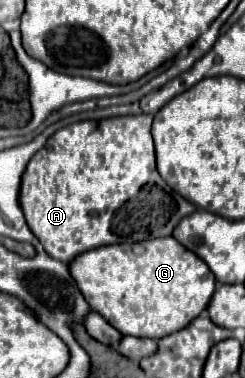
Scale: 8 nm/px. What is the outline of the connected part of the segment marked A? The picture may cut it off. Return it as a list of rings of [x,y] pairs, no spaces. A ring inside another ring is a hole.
[[[118,116],[118,118],[104,118],[104,120],[84,120],[84,122],[74,122],[74,124],[68,124],[60,130],[56,130],[48,142],[44,144],[44,148],[40,148],[32,160],[28,162],[24,174],[22,174],[22,184],[20,184],[20,194],[18,194],[18,202],[20,202],[20,208],[26,216],[26,222],[30,226],[30,230],[38,236],[38,240],[42,242],[44,250],[68,264],[72,258],[76,258],[78,254],[86,252],[86,250],[92,250],[92,248],[100,248],[100,246],[106,246],[106,244],[122,244],[122,242],[128,242],[128,244],[134,244],[134,242],[142,242],[142,240],[152,240],[152,238],[162,238],[162,236],[170,236],[172,230],[176,228],[176,224],[192,214],[196,210],[196,206],[188,200],[184,200],[182,196],[178,196],[158,174],[156,170],[156,160],[154,160],[154,142],[152,142],[152,134],[150,134],[150,126],[152,126],[152,116]],[[90,212],[98,212],[98,218],[90,218]]]

